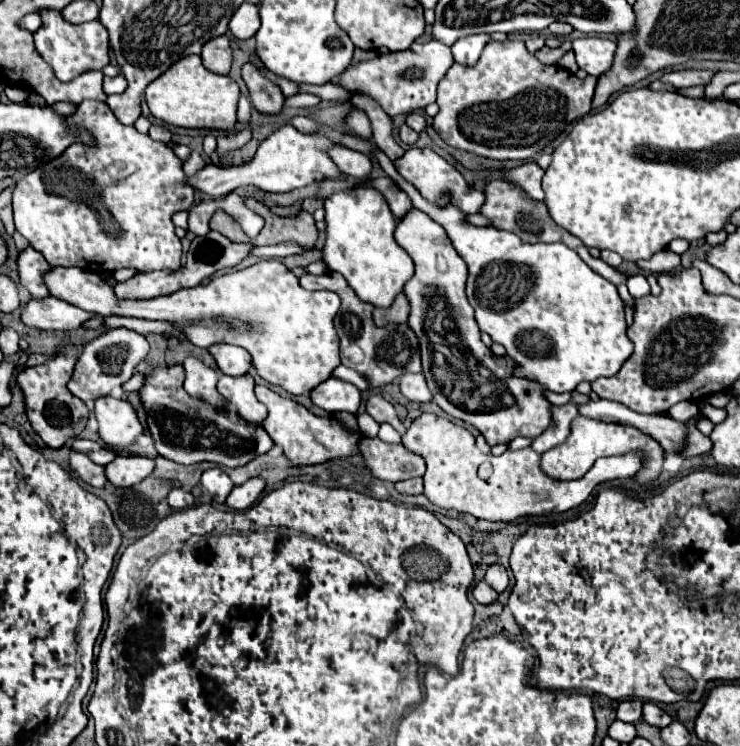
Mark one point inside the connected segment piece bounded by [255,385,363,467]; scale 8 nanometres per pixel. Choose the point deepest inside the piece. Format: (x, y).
(306, 439)

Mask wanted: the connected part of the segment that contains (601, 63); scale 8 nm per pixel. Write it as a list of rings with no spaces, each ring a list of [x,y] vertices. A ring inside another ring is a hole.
[[[581,37],[573,41],[577,65],[593,77],[603,75],[611,67],[615,49],[615,41],[605,37]]]

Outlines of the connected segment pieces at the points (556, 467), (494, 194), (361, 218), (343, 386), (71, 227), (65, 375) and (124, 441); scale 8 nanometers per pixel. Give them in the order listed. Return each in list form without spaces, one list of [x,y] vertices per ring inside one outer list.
[[[577,415],[575,423],[571,423],[569,437],[561,445],[557,445],[541,455],[541,467],[553,479],[581,479],[599,457],[623,455],[627,451],[643,451],[643,455],[645,455],[645,465],[637,475],[639,483],[653,481],[661,473],[661,465],[663,465],[665,455],[663,455],[663,449],[649,435],[641,435],[641,431],[635,427],[603,423],[597,419],[587,419],[587,417]]]
[[[487,181],[487,185],[485,185],[485,195],[487,195],[487,201],[485,201],[481,213],[493,221],[493,227],[503,229],[503,231],[511,231],[511,233],[519,235],[519,239],[523,239],[523,241],[527,241],[527,243],[555,243],[555,241],[561,241],[561,243],[565,243],[569,249],[577,251],[579,257],[581,257],[595,273],[599,273],[601,277],[605,277],[605,279],[611,281],[613,285],[625,283],[625,275],[623,275],[623,273],[619,273],[617,269],[609,267],[605,261],[591,257],[589,251],[587,251],[587,247],[585,247],[575,235],[571,235],[569,231],[563,231],[563,227],[559,227],[559,225],[551,219],[545,203],[531,199],[531,197],[529,197],[527,193],[523,193],[517,185],[507,183],[507,181]]]
[[[357,187],[333,193],[325,199],[327,243],[323,259],[331,271],[341,273],[355,289],[359,299],[375,307],[389,307],[405,281],[413,275],[411,257],[395,243],[393,233],[397,219],[393,217],[385,197],[373,187]]]
[[[331,377],[319,387],[315,387],[315,391],[311,391],[311,399],[317,407],[325,409],[327,413],[347,411],[355,415],[361,405],[361,391],[347,381]]]
[[[83,101],[69,123],[79,123],[95,137],[95,147],[71,145],[61,157],[27,173],[13,189],[15,229],[53,267],[83,267],[87,271],[117,271],[135,267],[139,271],[179,269],[181,241],[175,235],[173,215],[193,205],[191,187],[183,187],[183,163],[169,145],[153,141],[135,127],[121,125],[101,101]]]
[[[67,347],[53,361],[47,361],[45,365],[37,365],[37,367],[27,367],[17,375],[17,383],[21,385],[27,401],[27,417],[33,429],[51,449],[61,449],[69,439],[79,437],[79,433],[87,425],[89,411],[85,403],[73,397],[71,391],[67,389],[67,381],[71,377],[75,359],[77,359],[77,351],[73,347]]]
[[[111,395],[99,397],[95,401],[95,417],[101,439],[111,447],[131,445],[135,437],[143,433],[143,425],[139,423],[133,407],[123,399],[115,399]]]

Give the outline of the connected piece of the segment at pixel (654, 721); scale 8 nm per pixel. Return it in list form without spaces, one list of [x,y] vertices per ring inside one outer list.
[[[645,703],[643,705],[643,719],[649,723],[649,725],[655,725],[655,727],[659,727],[659,729],[663,729],[663,727],[667,727],[673,719],[663,711],[663,709],[659,709],[655,703]]]

